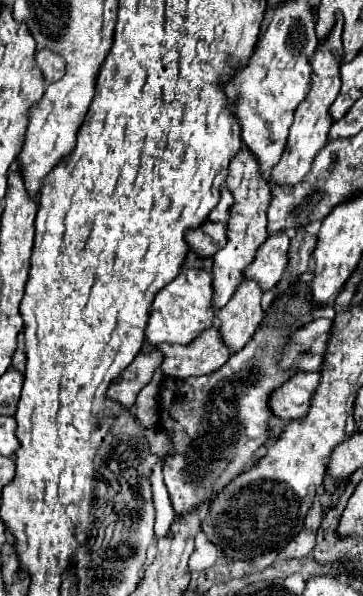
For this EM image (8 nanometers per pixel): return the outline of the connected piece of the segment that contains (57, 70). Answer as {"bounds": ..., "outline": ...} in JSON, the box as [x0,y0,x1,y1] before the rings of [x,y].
{"bounds":[36,50,66,84],"outline":[[[40,50],[36,54],[36,64],[42,70],[46,84],[58,82],[58,78],[62,78],[64,72],[66,72],[66,66],[62,62],[62,56],[60,54],[54,54],[52,50]]]}

